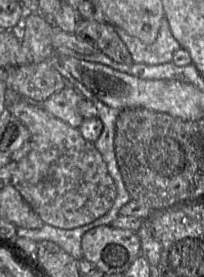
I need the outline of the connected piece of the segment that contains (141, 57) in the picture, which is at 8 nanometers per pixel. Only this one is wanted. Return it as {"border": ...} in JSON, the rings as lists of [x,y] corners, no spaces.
{"border":[[[163,18],[154,43],[146,45],[136,37],[127,34],[122,28],[114,27],[116,33],[137,64],[157,65],[172,61],[173,53],[181,48],[171,33],[169,23]]]}

